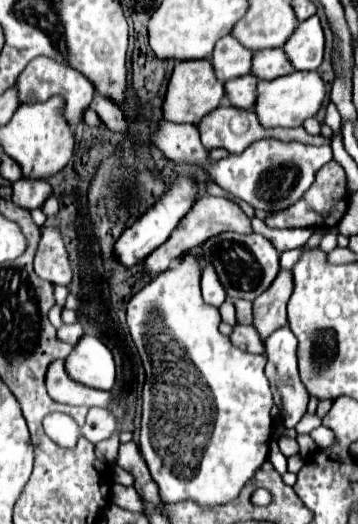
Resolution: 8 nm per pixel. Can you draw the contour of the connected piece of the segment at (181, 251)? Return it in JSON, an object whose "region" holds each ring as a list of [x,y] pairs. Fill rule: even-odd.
{"region":[[[202,196],[200,200],[196,200],[196,204],[192,206],[192,210],[180,220],[180,224],[176,226],[176,230],[172,232],[172,236],[160,246],[156,248],[146,260],[144,264],[150,268],[152,274],[160,274],[164,272],[166,268],[170,268],[170,262],[178,260],[180,256],[188,254],[192,248],[204,244],[208,238],[220,234],[220,232],[240,232],[240,234],[250,234],[252,228],[250,228],[250,220],[248,216],[240,210],[238,204],[226,200],[226,198],[216,198],[216,196]]]}

